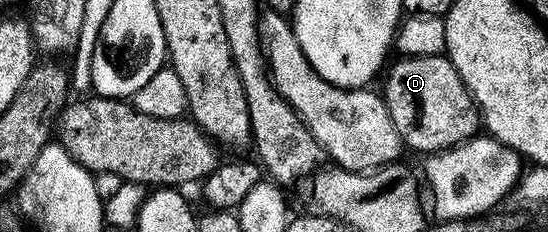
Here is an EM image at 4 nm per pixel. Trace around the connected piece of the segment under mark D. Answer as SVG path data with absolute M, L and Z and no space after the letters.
M447 54L428 56L414 56L397 58L397 63L392 68L387 68L388 76L384 79L382 98L386 109L390 113L390 121L394 121L394 129L398 129L401 144L405 148L413 147L423 153L444 151L447 147L457 147L473 138L481 130L482 120L480 109L472 99L471 93L466 89L458 69L448 60Z

